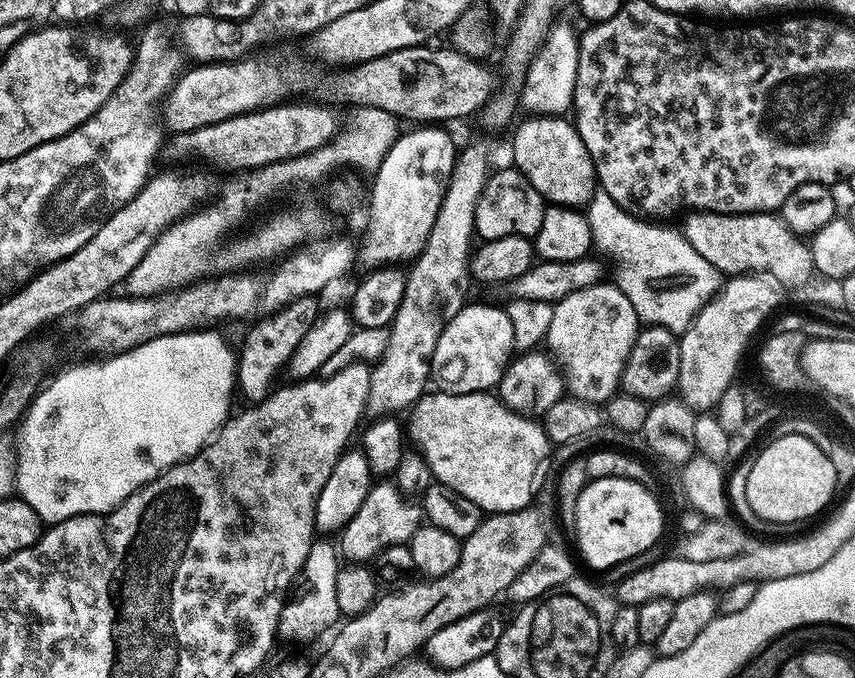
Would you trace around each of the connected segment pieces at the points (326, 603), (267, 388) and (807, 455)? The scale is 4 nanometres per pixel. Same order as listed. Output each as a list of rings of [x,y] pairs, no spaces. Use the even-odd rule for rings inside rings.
[[[316,538],[312,541],[310,554],[306,554],[306,562],[302,569],[302,580],[308,583],[308,592],[302,593],[297,600],[289,599],[280,612],[276,634],[281,641],[297,640],[298,643],[304,644],[307,640],[316,640],[332,623],[335,625],[341,619],[336,583],[342,560],[338,555],[337,545],[328,540],[331,539]]]
[[[303,296],[277,312],[275,316],[265,316],[253,323],[244,336],[244,345],[238,348],[238,392],[248,402],[265,400],[273,391],[272,379],[284,363],[291,361],[298,350],[298,342],[306,338],[310,326],[314,326],[322,315],[322,308],[315,299]]]
[[[786,436],[786,437],[775,437],[770,439],[768,445],[761,450],[756,456],[756,461],[751,461],[748,469],[748,477],[746,478],[746,498],[750,502],[750,506],[754,510],[754,514],[758,514],[763,520],[768,520],[773,526],[780,526],[780,524],[796,524],[799,520],[808,520],[811,516],[816,516],[828,503],[833,503],[832,495],[836,492],[836,486],[838,486],[838,479],[835,470],[835,464],[832,461],[832,456],[823,453],[822,450],[810,440],[810,438],[802,436]]]

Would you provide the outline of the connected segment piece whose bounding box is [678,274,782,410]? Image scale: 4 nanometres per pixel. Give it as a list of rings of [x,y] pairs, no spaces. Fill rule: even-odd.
[[[741,274],[723,281],[722,287],[692,325],[679,337],[680,379],[678,396],[693,410],[715,409],[723,391],[734,384],[740,359],[748,348],[748,339],[764,324],[764,319],[780,304],[782,285],[767,274]]]

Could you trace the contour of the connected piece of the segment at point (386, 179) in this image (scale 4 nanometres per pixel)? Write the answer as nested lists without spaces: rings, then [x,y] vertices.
[[[416,126],[413,132],[400,134],[390,146],[384,158],[379,161],[372,181],[372,205],[368,208],[368,233],[364,236],[364,245],[359,245],[358,260],[365,264],[365,269],[375,270],[381,266],[396,266],[405,260],[411,261],[419,256],[426,246],[426,238],[430,234],[430,226],[434,226],[434,218],[438,218],[440,203],[444,190],[452,178],[456,165],[458,147],[448,132],[440,126]]]

